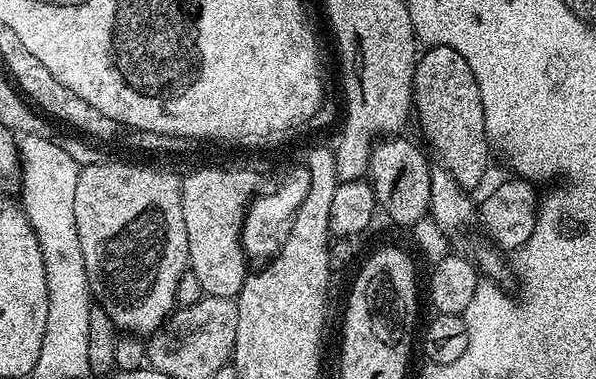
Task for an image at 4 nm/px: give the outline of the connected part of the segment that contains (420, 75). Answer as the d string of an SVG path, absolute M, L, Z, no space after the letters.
M436 44L426 48L418 56L417 66L413 72L413 108L415 121L421 124L421 133L425 136L424 144L429 144L433 148L432 156L437 156L441 160L438 161L440 168L447 170L461 189L473 191L489 169L491 142L485 131L485 112L483 99L479 95L479 83L471 67L467 67L467 59L463 59L459 51Z

